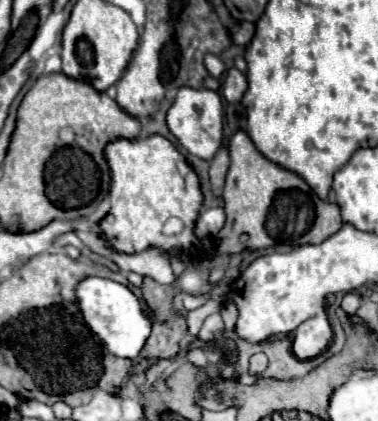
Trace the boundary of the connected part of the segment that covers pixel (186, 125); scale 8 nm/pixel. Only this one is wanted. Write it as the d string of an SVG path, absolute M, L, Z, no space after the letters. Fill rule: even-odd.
M182 87L172 103L172 107L166 113L166 123L170 133L180 141L180 145L190 153L200 159L210 161L216 151L222 145L222 99L216 91L210 89L192 89L192 87Z

